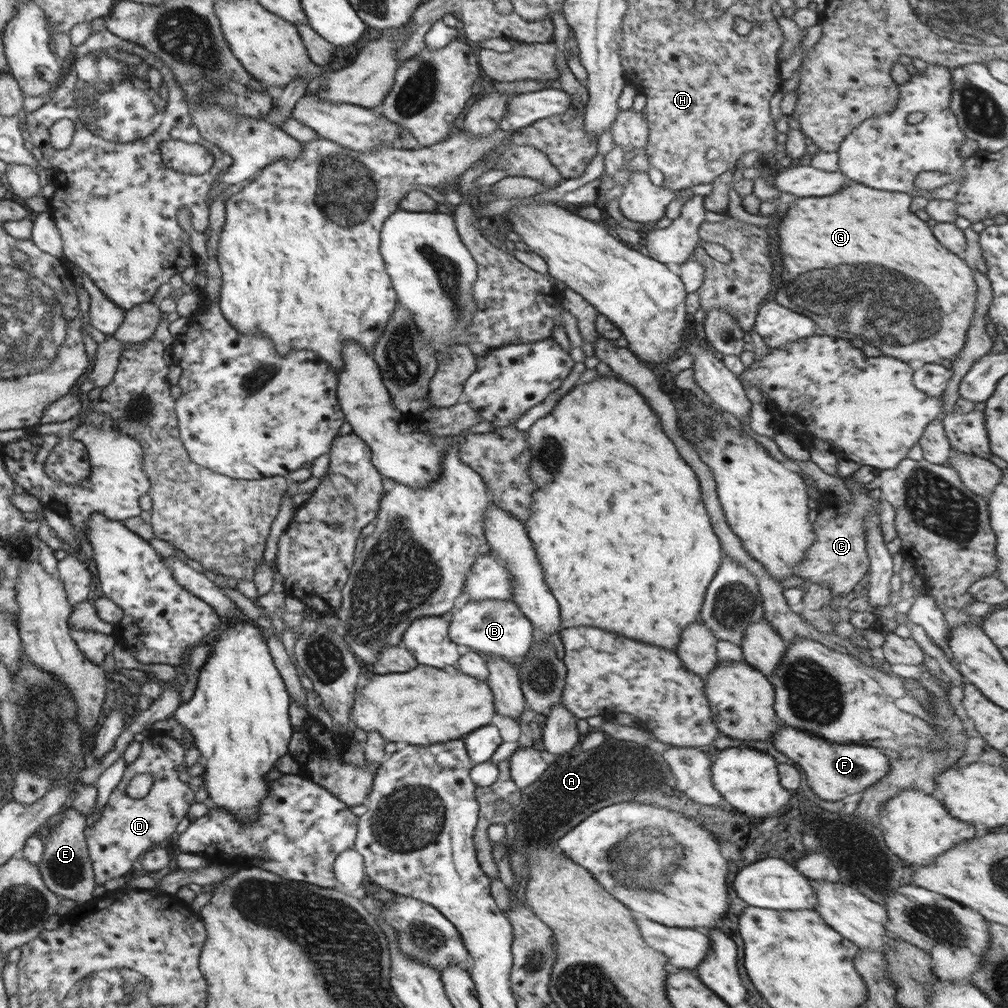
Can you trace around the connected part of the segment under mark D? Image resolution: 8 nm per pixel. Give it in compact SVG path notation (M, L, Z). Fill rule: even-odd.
M149 733L141 742L138 758L126 767L98 820L85 828L96 884L102 885L112 878L127 876L132 862L140 854L168 840L174 834L177 824L187 816L188 809L195 802L195 790L182 776L185 756L186 749L176 739L162 734ZM146 772L150 772L155 780L144 798L134 800L126 793L126 788L136 774Z

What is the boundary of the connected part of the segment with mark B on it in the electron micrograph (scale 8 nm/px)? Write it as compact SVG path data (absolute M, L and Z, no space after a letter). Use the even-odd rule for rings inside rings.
M511 600L468 601L449 622L448 634L463 650L517 661L530 652L533 624Z

